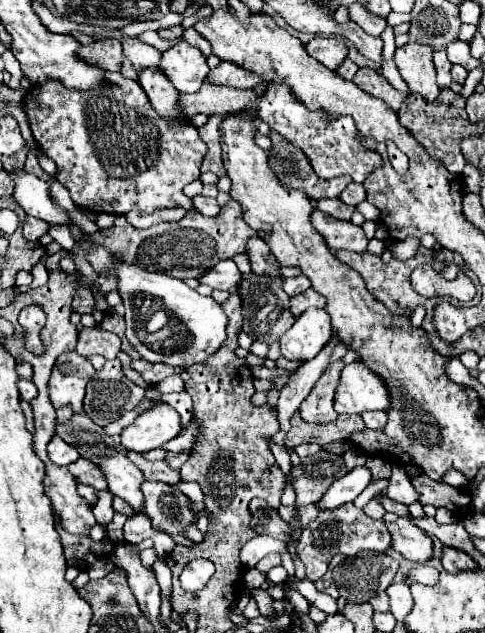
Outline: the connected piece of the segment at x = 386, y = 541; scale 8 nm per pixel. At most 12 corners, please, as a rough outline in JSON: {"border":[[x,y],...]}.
{"border":[[353,504],[321,512],[297,552],[319,580],[335,554],[385,552],[391,536]]}

